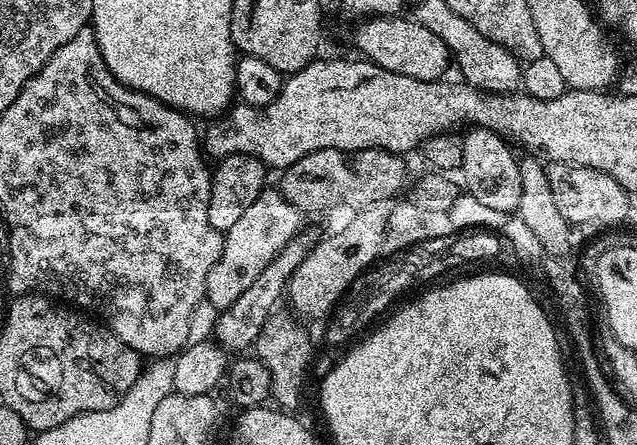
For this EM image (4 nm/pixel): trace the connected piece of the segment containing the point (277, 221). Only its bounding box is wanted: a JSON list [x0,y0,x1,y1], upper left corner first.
[204,189,302,312]

